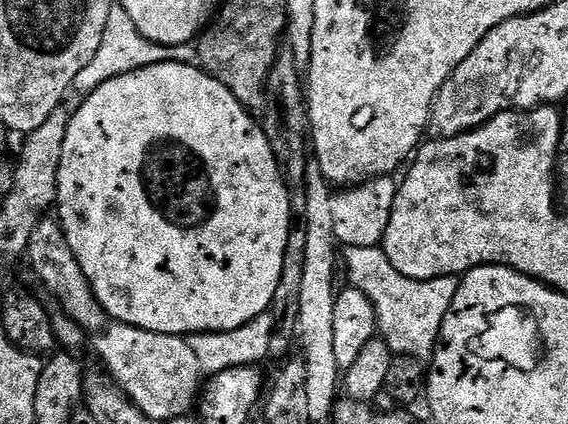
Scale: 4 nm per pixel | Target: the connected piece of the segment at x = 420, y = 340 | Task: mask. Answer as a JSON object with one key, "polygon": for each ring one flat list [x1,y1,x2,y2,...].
{"polygon":[[348,246,343,252,343,261,348,264,350,285,354,289,363,291,371,300,376,310,377,327,380,337,385,339,390,350,397,356,407,358,428,359,437,349,441,337,441,325,451,308,451,300,455,300,458,279,454,276,443,276,431,280,415,280,403,276,387,258,382,247,355,248]]}

